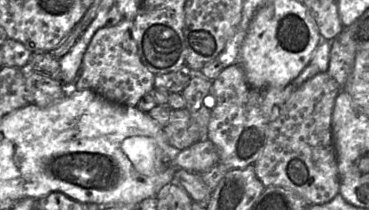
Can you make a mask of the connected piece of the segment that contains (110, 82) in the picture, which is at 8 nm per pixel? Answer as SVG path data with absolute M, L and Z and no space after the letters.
M123 19L113 27L97 30L84 53L72 90L89 89L109 101L127 106L137 106L145 93L152 92L155 75L140 60L133 29L134 20Z

